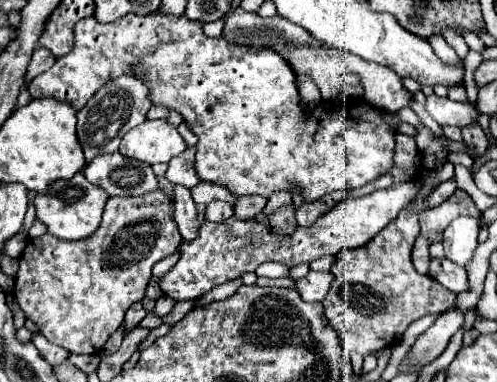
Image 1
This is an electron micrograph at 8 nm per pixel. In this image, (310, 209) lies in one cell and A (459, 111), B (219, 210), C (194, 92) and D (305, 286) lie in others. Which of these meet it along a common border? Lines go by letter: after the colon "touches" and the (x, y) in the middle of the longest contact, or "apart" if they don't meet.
A: apart
B: apart
C: touches (324, 195)
D: apart

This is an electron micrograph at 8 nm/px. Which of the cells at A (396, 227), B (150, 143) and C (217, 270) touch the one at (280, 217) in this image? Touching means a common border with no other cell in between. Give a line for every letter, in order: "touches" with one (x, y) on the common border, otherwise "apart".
A: apart
B: apart
C: touches (280, 233)

